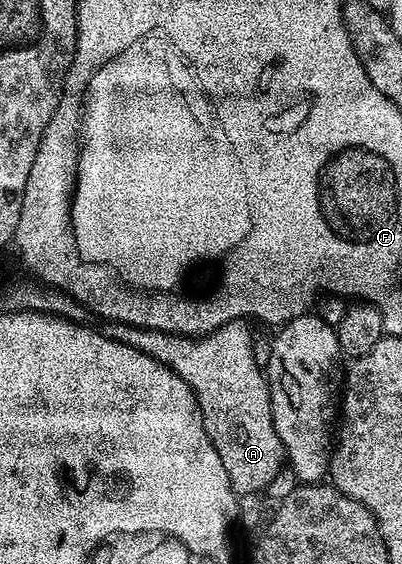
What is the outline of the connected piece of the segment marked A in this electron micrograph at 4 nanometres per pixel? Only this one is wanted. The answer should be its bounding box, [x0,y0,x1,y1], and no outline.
[105,320,284,495]

